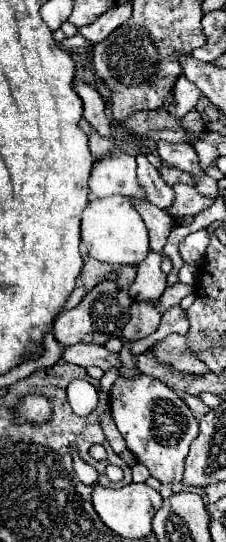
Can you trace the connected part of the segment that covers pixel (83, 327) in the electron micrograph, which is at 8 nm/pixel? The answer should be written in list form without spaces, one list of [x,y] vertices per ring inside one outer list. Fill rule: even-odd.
[[[123,266],[117,282],[103,280],[81,300],[79,306],[75,306],[73,310],[65,310],[53,324],[53,334],[57,342],[67,348],[79,342],[93,342],[93,340],[95,344],[105,344],[109,338],[121,336],[123,326],[129,322],[129,308],[133,300],[129,298],[127,288],[135,278],[135,274],[137,274],[137,266]],[[93,324],[95,324],[95,336],[93,336]]]

